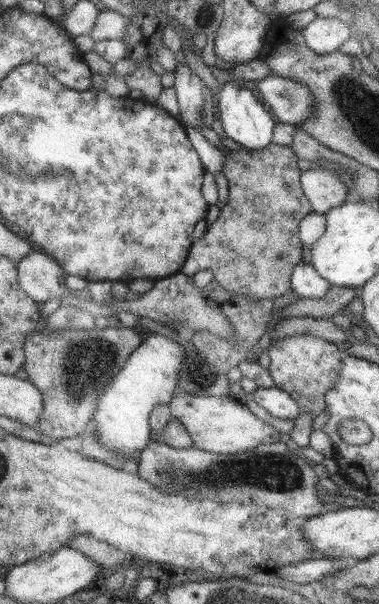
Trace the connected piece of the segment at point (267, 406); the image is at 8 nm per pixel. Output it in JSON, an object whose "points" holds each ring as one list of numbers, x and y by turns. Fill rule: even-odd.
{"points":[[258,386,250,393,252,399,270,415,278,419,294,419,298,417,298,404,285,391,277,387]]}

